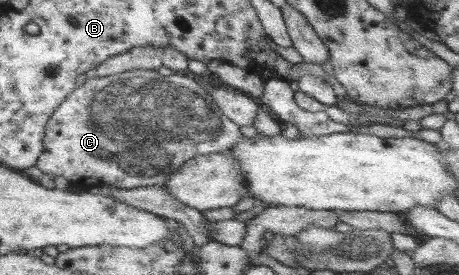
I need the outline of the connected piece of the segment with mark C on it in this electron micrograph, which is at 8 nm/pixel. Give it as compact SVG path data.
M131 70L105 77L96 75L76 87L57 106L46 124L44 150L35 167L53 177L61 175L69 183L83 183L87 187L151 187L165 183L187 159L227 152L245 138L240 127L223 115L212 95L197 81L183 75L161 76L157 71Z

